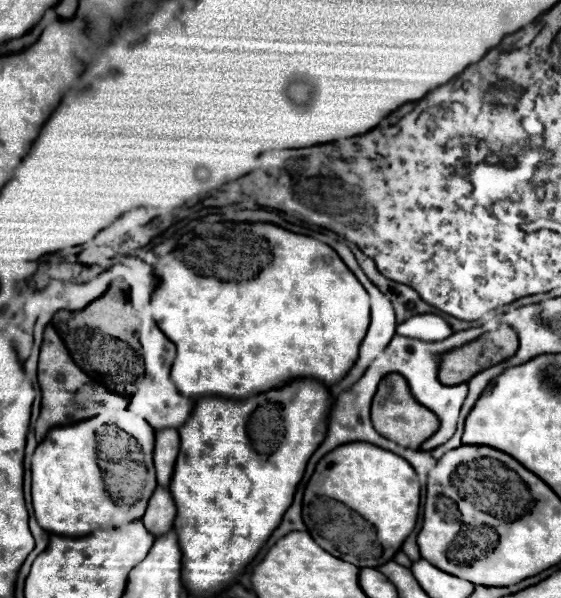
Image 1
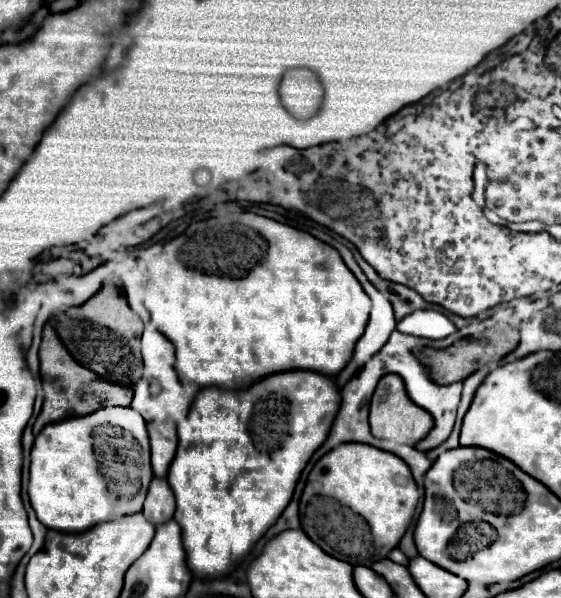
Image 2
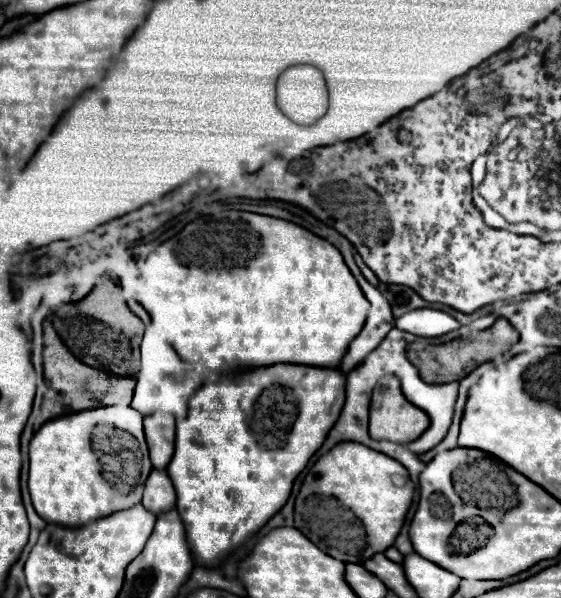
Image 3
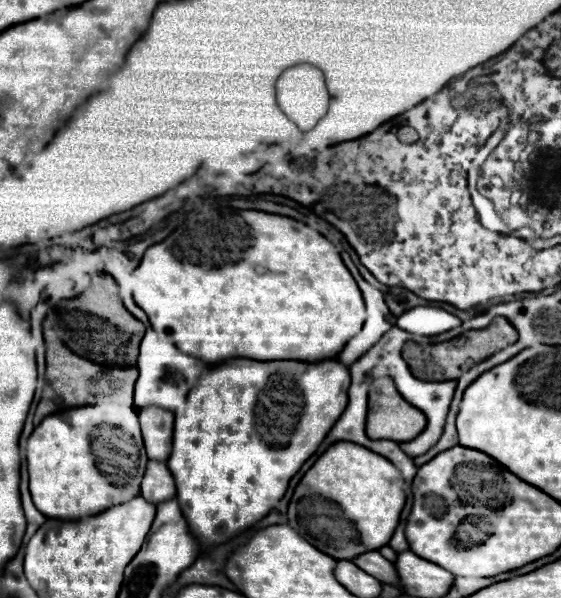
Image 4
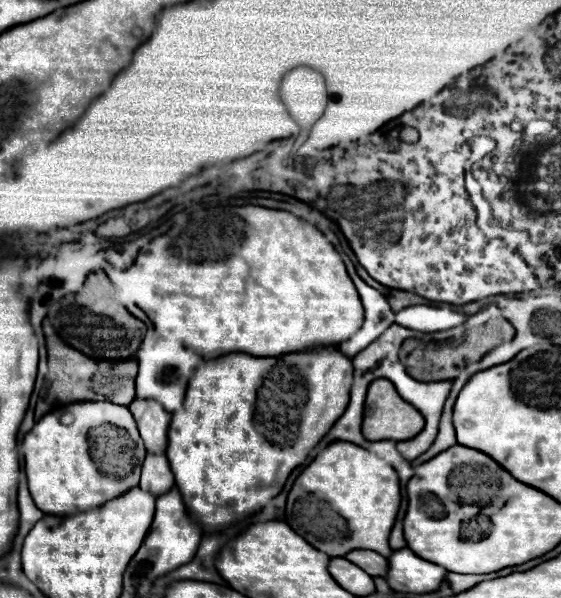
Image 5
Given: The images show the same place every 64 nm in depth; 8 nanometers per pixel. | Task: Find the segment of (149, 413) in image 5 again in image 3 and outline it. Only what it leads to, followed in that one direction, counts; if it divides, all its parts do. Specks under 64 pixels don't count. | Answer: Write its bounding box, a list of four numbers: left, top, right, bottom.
[144,412,175,468]

